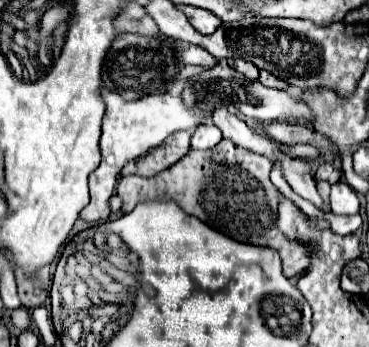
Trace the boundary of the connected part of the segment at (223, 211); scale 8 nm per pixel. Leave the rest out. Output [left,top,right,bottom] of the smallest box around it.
[110,139,311,277]

